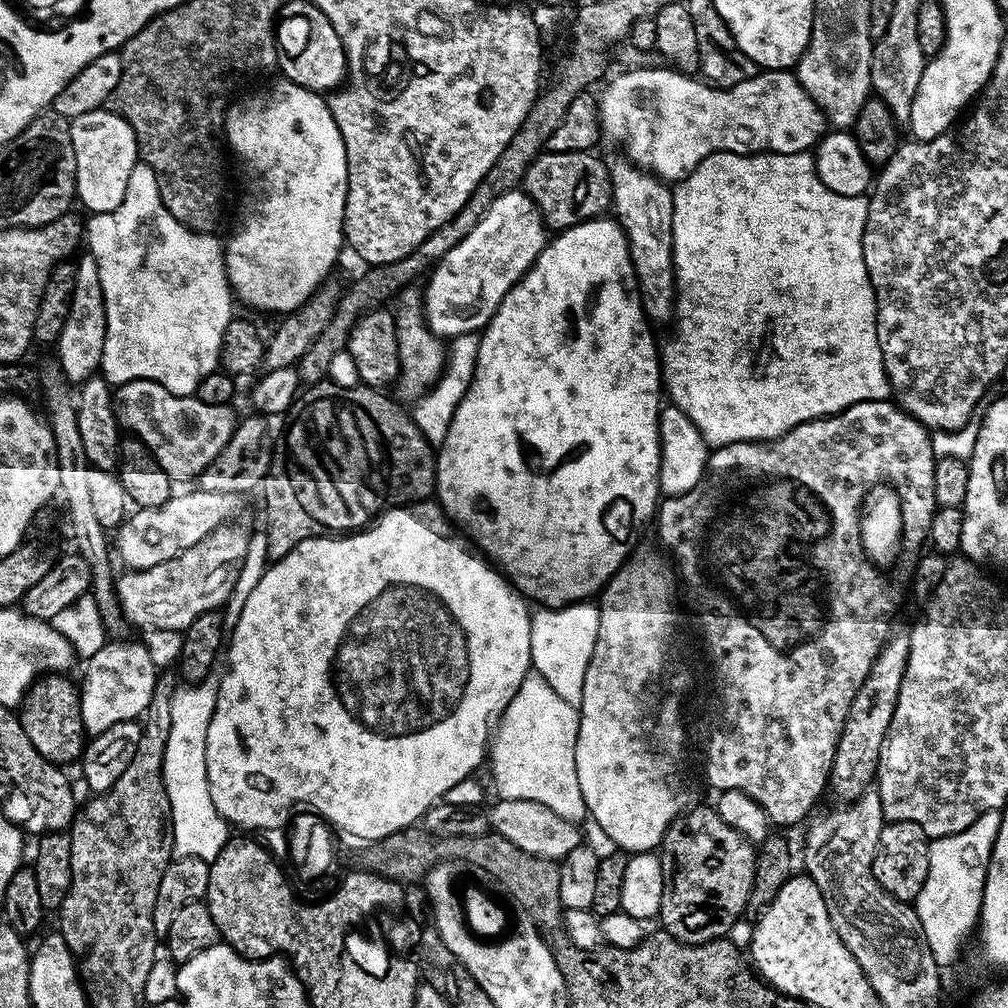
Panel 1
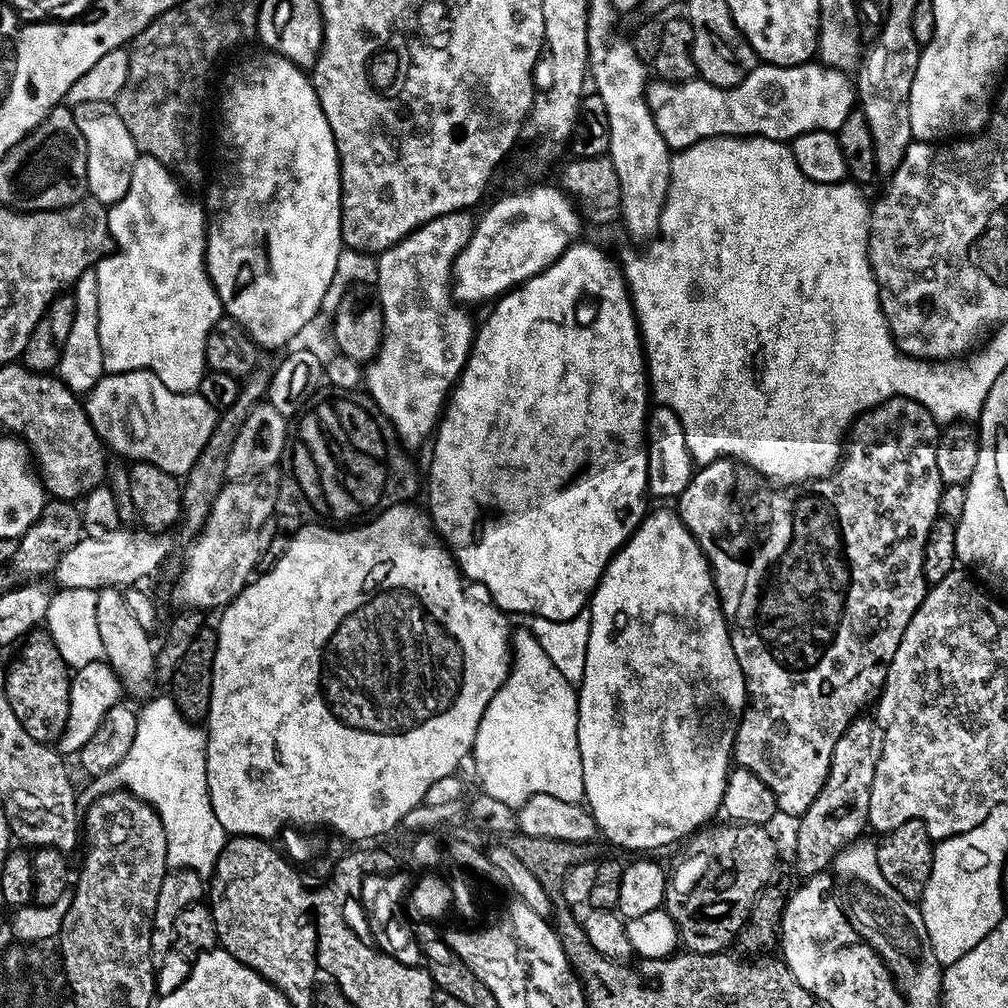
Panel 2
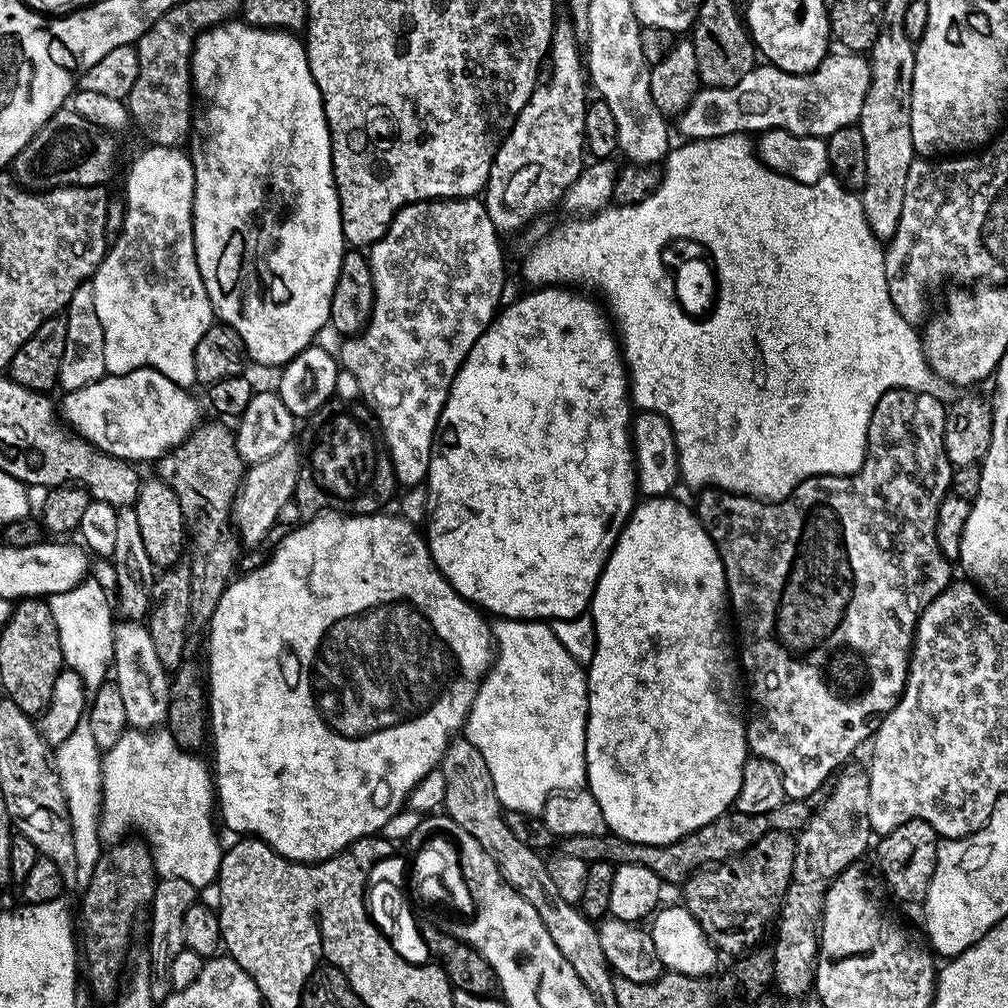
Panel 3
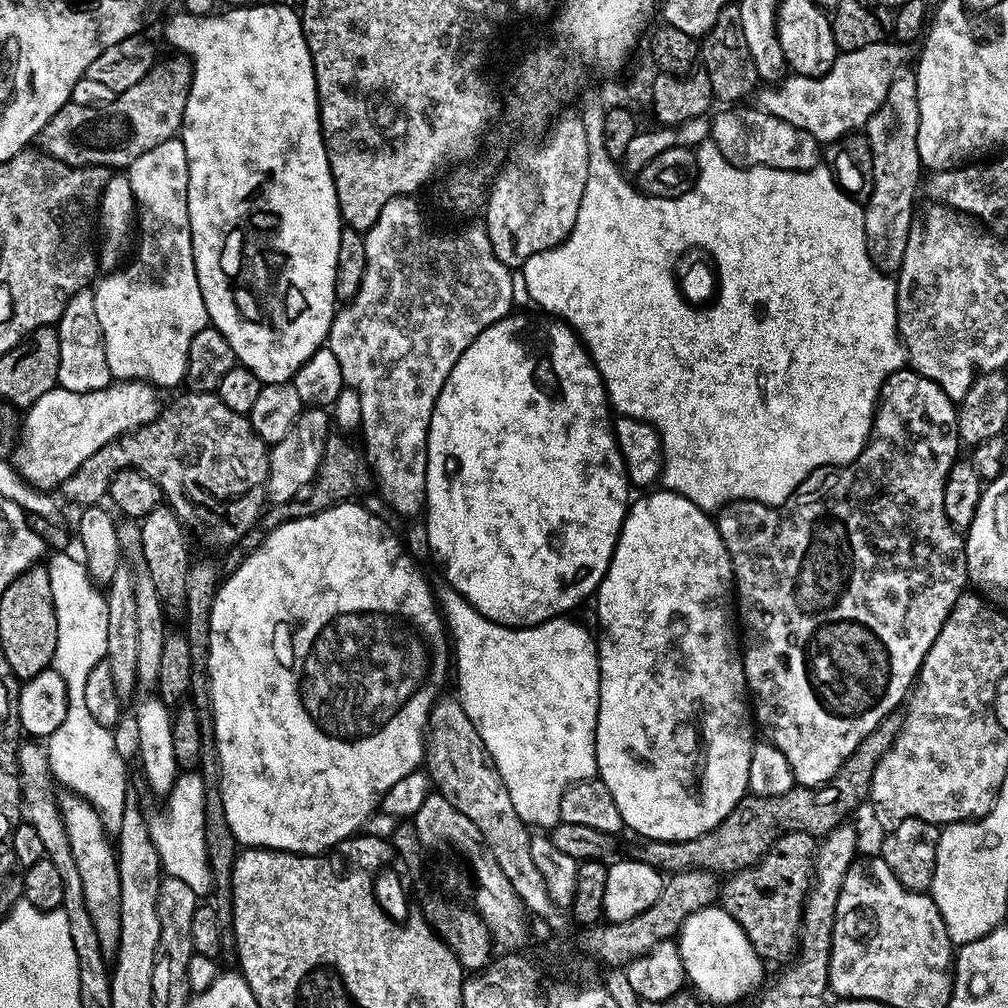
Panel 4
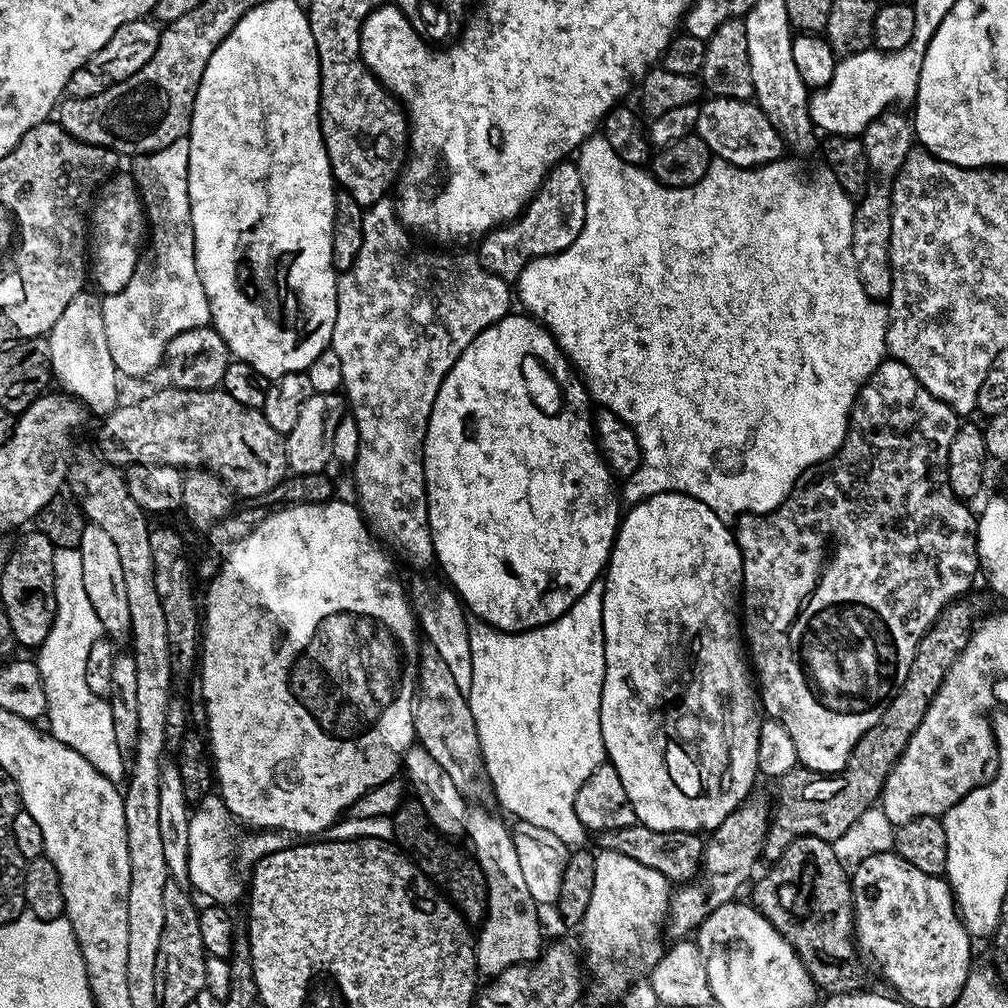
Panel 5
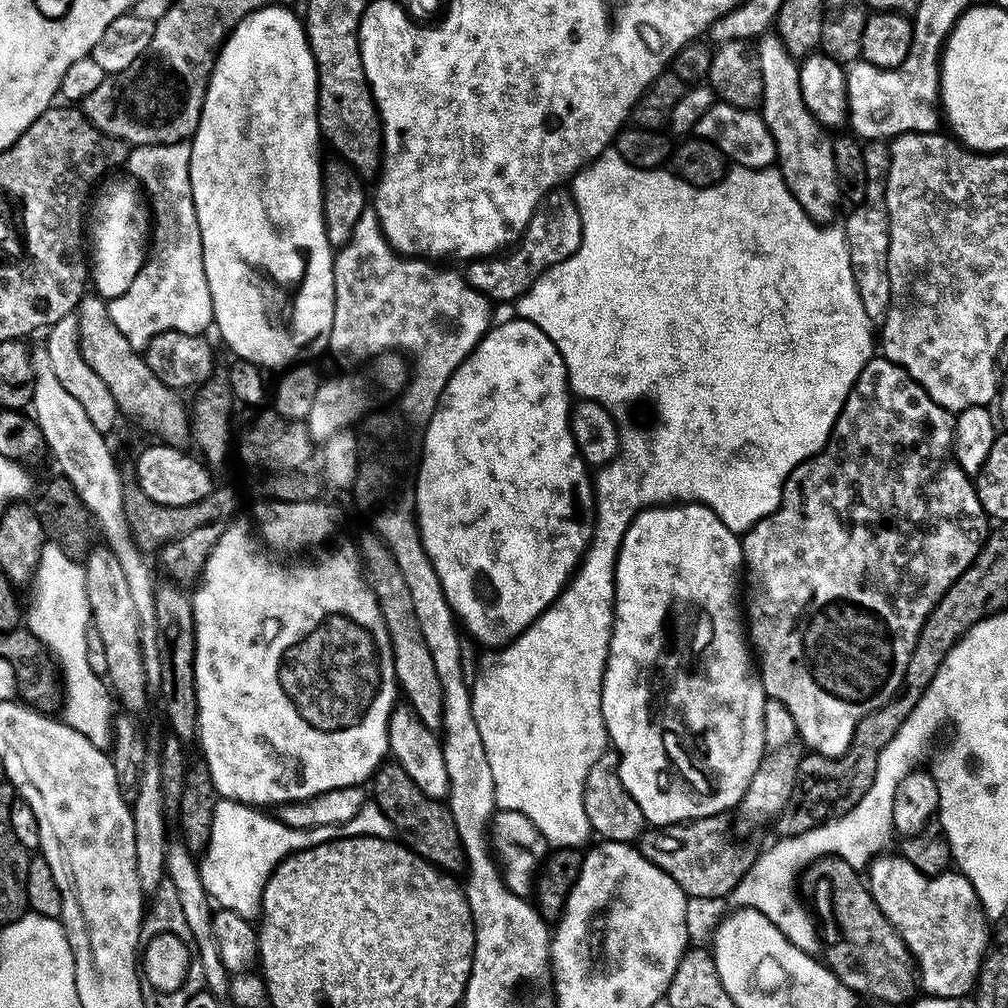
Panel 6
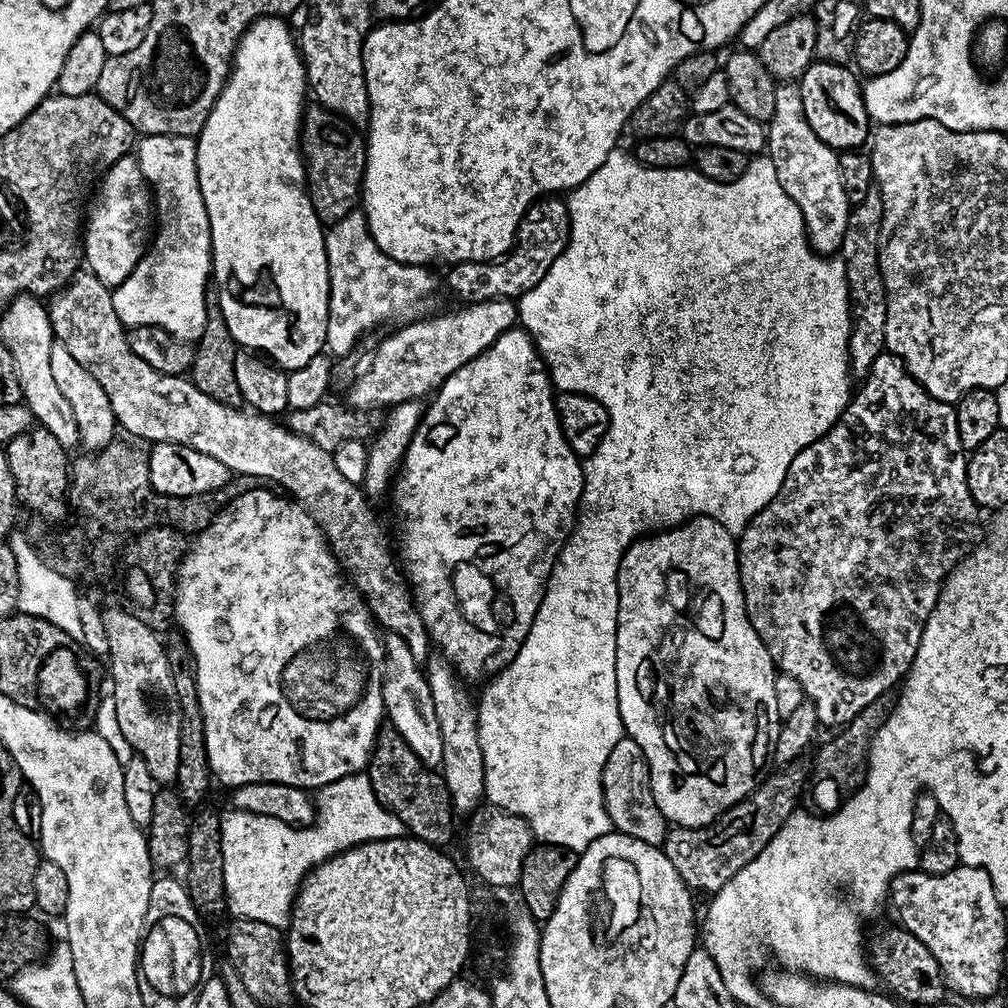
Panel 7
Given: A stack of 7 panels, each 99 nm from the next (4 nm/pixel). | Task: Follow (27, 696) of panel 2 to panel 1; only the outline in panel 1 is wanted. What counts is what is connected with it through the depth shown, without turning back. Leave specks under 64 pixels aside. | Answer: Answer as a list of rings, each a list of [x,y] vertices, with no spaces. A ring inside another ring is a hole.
[[[45,674],[35,680],[24,695],[24,701],[18,706],[18,719],[30,746],[42,754],[52,764],[69,766],[81,759],[86,733],[80,717],[80,689],[68,681],[64,674]]]

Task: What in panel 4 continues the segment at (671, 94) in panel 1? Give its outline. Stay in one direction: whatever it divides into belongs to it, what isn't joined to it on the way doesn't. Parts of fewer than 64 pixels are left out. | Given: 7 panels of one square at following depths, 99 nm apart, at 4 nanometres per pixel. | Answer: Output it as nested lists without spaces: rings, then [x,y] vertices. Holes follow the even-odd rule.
[[[881,42],[874,46],[866,46],[862,50],[840,52],[834,66],[824,76],[797,76],[789,75],[779,81],[776,88],[776,108],[774,115],[809,132],[814,139],[821,142],[839,140],[842,136],[855,133],[867,125],[868,120],[880,108],[880,103],[892,85],[892,79],[901,71],[904,59],[909,49],[899,42]]]

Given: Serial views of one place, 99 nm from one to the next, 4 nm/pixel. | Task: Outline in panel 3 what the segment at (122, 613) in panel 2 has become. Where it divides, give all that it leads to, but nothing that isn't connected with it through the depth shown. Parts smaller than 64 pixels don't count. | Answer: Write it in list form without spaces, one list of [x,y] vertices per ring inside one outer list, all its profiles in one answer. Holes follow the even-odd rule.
[[[119,621],[113,627],[112,674],[117,684],[125,713],[131,729],[149,731],[157,729],[167,721],[169,708],[169,673],[155,653],[154,642],[150,639],[143,623]]]

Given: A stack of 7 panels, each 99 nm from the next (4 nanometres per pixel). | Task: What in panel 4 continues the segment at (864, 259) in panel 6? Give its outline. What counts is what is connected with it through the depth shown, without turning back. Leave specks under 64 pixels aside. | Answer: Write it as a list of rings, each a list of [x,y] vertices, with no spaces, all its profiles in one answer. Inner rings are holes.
[[[901,70],[892,79],[890,90],[880,108],[872,115],[866,125],[868,145],[874,158],[874,178],[872,179],[872,193],[863,205],[864,229],[866,230],[866,250],[880,272],[889,274],[899,273],[902,258],[906,254],[908,238],[914,231],[912,225],[912,211],[916,208],[916,187],[921,187],[922,165],[918,158],[918,90],[916,77],[911,71]]]

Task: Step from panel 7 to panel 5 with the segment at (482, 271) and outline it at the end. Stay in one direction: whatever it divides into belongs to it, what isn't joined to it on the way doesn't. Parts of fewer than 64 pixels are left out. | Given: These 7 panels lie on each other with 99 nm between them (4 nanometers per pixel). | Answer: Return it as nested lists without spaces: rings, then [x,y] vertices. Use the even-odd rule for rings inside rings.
[[[561,162],[549,172],[548,179],[540,185],[532,201],[517,219],[492,229],[479,241],[480,265],[498,278],[509,282],[519,281],[525,266],[531,260],[553,256],[569,248],[578,234],[582,234],[585,218],[586,198],[580,169],[575,163]]]

